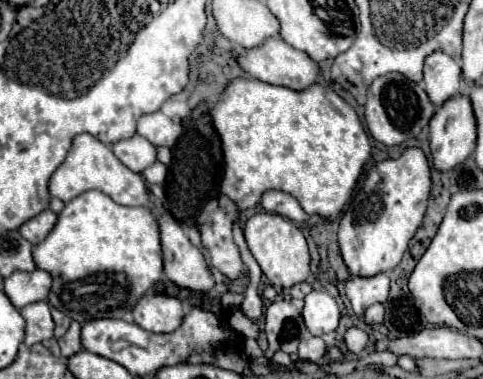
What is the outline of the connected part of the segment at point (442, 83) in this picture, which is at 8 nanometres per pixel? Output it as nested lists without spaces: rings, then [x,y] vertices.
[[[433,52],[425,58],[423,82],[429,100],[441,106],[461,90],[461,66],[445,52]]]

